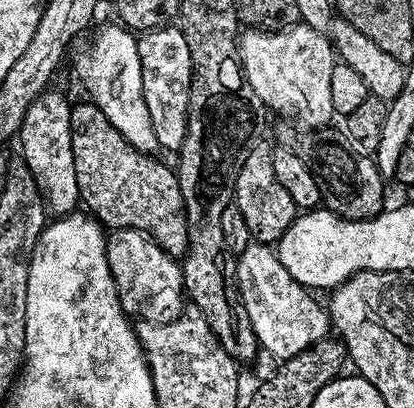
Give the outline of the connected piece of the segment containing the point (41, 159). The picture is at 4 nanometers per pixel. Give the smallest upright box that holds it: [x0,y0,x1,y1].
[17,91,79,218]

